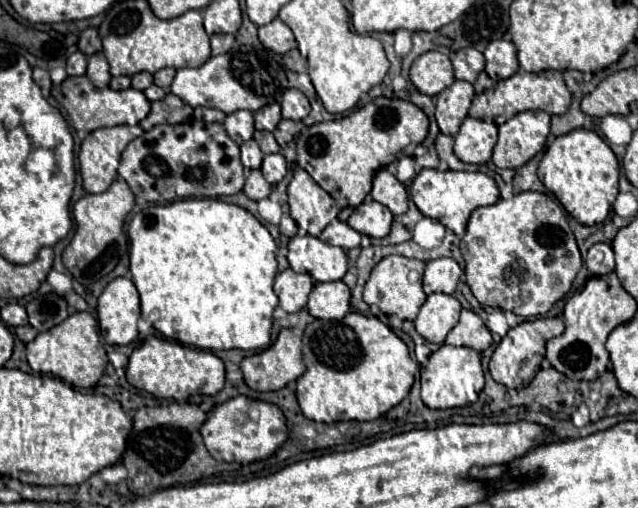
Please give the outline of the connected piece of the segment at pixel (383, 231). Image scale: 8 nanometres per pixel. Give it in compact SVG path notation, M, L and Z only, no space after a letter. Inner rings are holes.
M367 197L359 207L353 209L347 225L367 237L385 237L391 229L391 221L393 213L385 205Z

